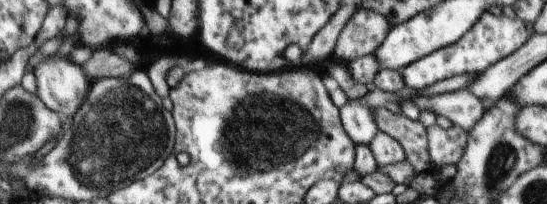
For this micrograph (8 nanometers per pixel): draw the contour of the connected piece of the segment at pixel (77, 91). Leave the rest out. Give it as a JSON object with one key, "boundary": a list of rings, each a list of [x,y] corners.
{"boundary":[[[54,55],[43,61],[41,65],[35,66],[32,72],[37,80],[37,95],[44,101],[44,104],[59,115],[73,118],[81,104],[86,100],[91,82],[83,73],[82,66],[71,62],[68,58],[58,59]]]}

